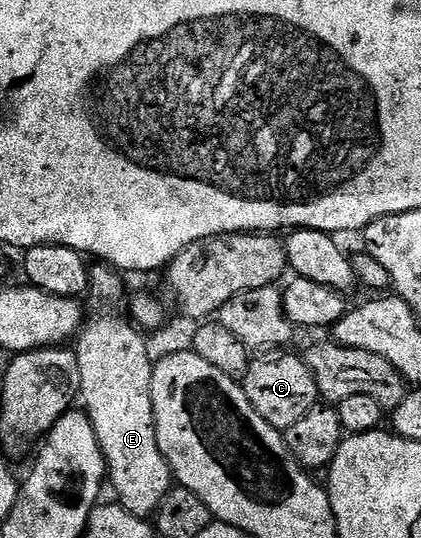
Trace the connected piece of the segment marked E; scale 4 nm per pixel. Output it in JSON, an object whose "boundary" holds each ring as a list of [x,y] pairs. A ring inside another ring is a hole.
{"boundary":[[[101,310],[98,314],[93,314],[90,318],[88,315],[84,319],[83,329],[75,339],[81,381],[79,402],[95,428],[99,448],[105,457],[107,482],[110,487],[113,485],[113,490],[117,493],[116,501],[137,518],[148,519],[156,515],[163,496],[167,496],[175,479],[163,452],[159,452],[151,396],[153,362],[151,357],[149,358],[149,346],[145,343],[146,335],[135,328],[134,323],[124,313],[122,314],[112,314],[109,310]]]}

